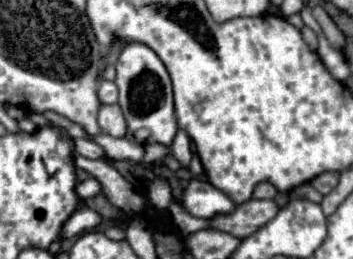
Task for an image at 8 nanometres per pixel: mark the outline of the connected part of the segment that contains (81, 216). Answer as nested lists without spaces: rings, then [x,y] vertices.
[[[80,209],[76,211],[62,227],[62,239],[68,239],[68,237],[74,237],[86,229],[94,229],[98,227],[100,223],[104,221],[104,217],[92,209]]]

